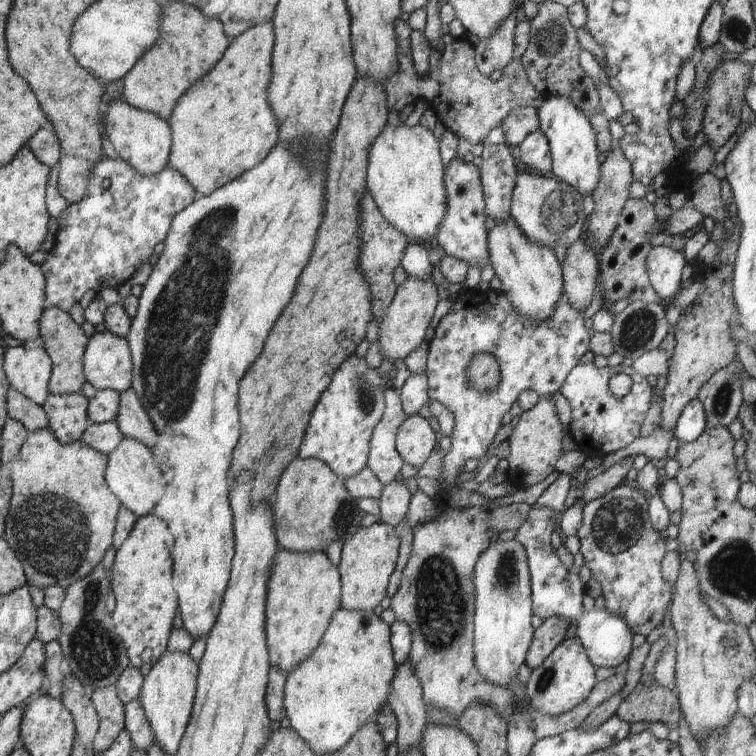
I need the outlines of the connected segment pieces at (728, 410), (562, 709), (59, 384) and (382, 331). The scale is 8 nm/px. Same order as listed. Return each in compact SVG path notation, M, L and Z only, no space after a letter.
M733 367L716 371L714 376L700 387L697 399L703 404L708 427L712 429L713 427L730 426L736 420L740 407L744 402L741 383L738 380L738 376L734 374Z
M578 637L564 639L552 654L532 671L525 686L527 700L534 710L542 714L560 716L588 698L597 683L595 672L596 667L590 662L581 640Z
M46 306L40 320L40 335L44 341L45 351L52 361L49 392L55 395L80 393L86 381L83 369L83 356L88 344L82 327L61 308Z
M409 276L404 283L397 287L384 318L379 320L377 333L379 334L378 342L380 342L382 356L392 362L398 358L404 360L412 350L420 346L426 336L426 330L430 326L438 301L440 298L432 276L426 280Z

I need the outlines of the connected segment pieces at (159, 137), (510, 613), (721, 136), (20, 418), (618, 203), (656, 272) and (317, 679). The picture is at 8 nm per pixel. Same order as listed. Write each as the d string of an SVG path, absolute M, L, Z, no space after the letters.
M122 98L114 99L103 108L102 124L107 137L114 145L120 158L143 176L159 173L169 166L169 152L172 144L170 125L157 114L140 110Z
M498 539L496 542L490 543L486 550L480 554L476 564L474 565L474 586L475 586L475 613L473 616L473 647L474 647L474 658L476 666L480 671L480 674L491 683L500 685L501 687L506 686L509 682L516 679L518 668L525 662L525 656L528 652L533 634L534 628L532 627L530 620L532 620L532 609L531 609L531 578L529 568L527 565L527 556L524 547L516 540L502 541Z
M724 61L712 71L710 78L707 80L706 89L702 93L705 113L703 114L701 128L710 148L715 153L728 142L728 139L734 134L735 128L740 124L740 122L732 122L734 114L728 114L726 108L730 100L745 98L745 86L750 82L750 68L749 63L742 61Z
M12 386L8 389L5 405L8 417L23 424L28 432L35 432L36 429L46 429L49 425L44 409L32 402L32 399L20 394Z
M614 138L607 157L600 165L600 178L592 192L594 208L591 215L588 216L587 228L596 242L602 243L603 241L606 242L606 240L609 242L611 239L625 202L630 198L628 189L633 179L630 161L622 152L618 139Z
M655 246L650 249L645 260L646 274L652 288L661 299L673 300L680 292L682 268L688 260L682 251L668 246Z
M340 607L320 644L286 676L283 705L291 727L316 755L335 753L387 702L397 665L389 626L374 611Z

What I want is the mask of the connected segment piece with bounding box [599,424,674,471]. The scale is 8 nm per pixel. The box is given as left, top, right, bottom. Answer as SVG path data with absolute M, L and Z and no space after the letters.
M660 424L651 435L647 437L638 437L634 442L631 442L623 449L602 456L604 464L599 471L603 471L627 457L636 457L639 454L644 454L650 461L658 460L664 463L668 459L666 455L668 443L673 437L673 432L665 429L662 427L662 424Z

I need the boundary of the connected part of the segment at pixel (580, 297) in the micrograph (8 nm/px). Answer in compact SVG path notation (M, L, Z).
M582 238L566 247L566 258L561 262L561 269L563 272L563 292L568 295L569 303L575 309L584 312L592 302L594 287L598 284L596 281L599 273L599 262L596 261L592 250L586 248Z

